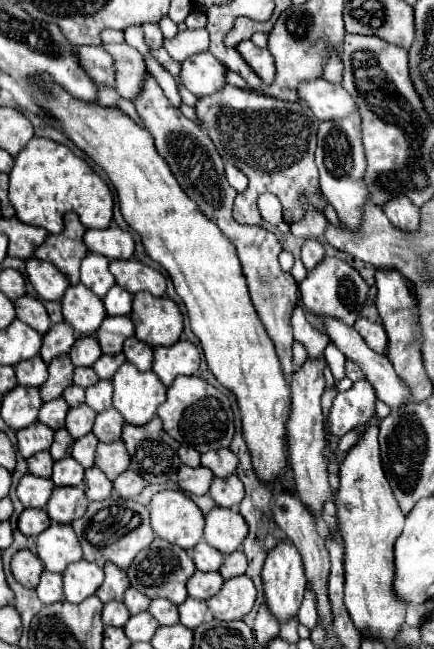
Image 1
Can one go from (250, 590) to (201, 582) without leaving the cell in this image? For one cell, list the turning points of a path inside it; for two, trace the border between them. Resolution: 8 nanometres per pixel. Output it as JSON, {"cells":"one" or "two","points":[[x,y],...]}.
{"cells":"two","points":[[207,601],[210,598],[214,597],[216,594],[218,594],[220,589],[222,589],[225,580]]}

